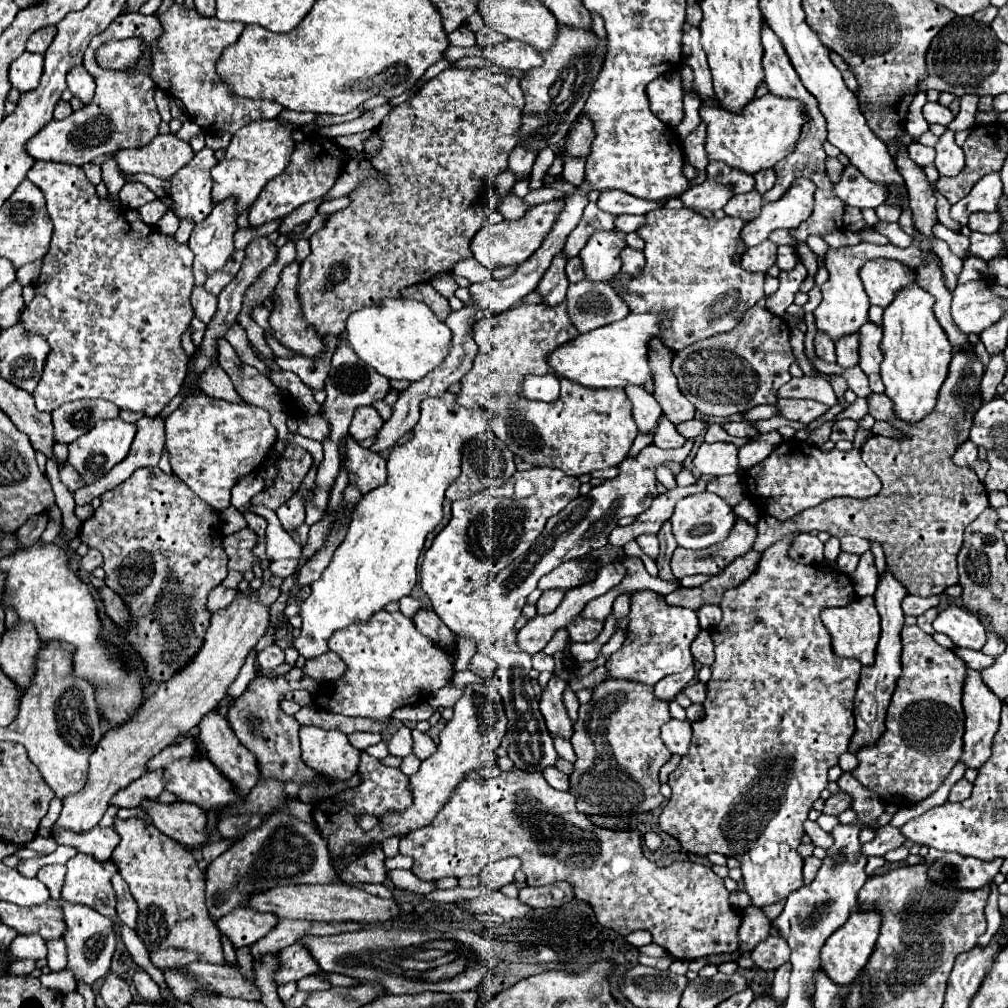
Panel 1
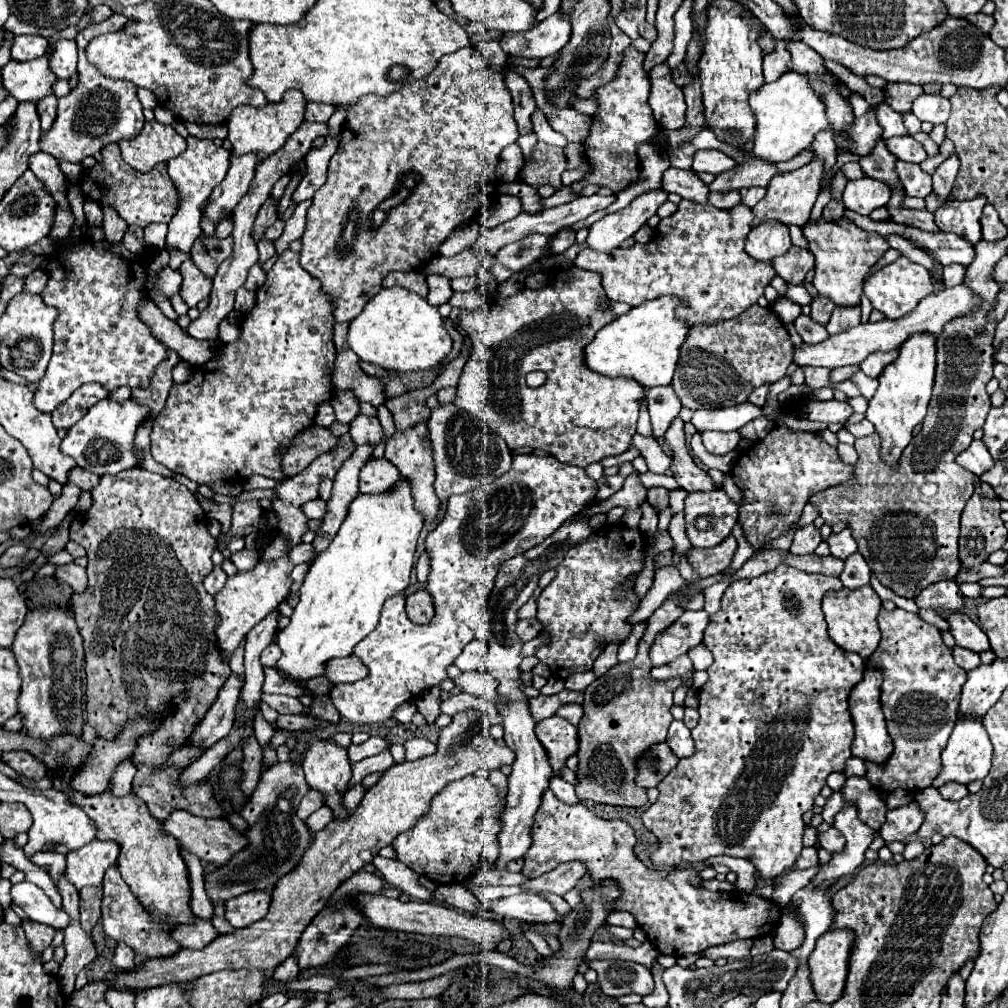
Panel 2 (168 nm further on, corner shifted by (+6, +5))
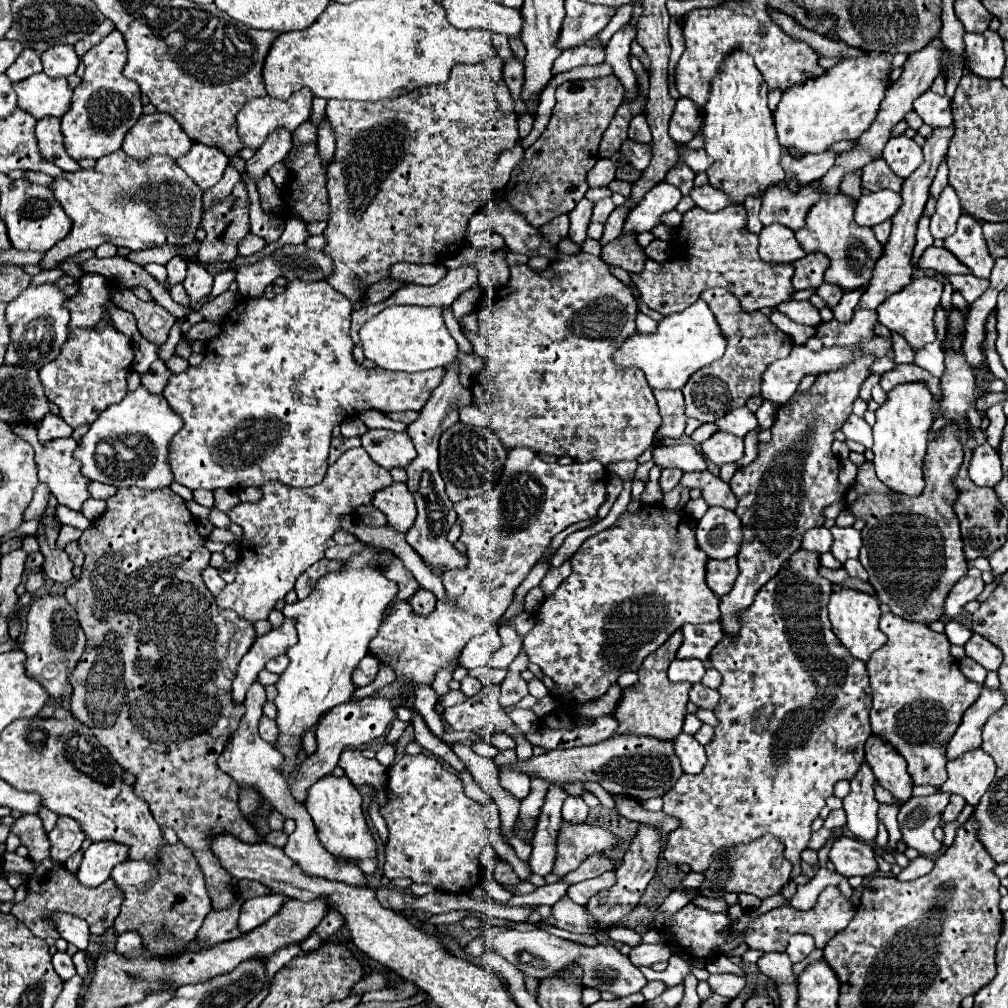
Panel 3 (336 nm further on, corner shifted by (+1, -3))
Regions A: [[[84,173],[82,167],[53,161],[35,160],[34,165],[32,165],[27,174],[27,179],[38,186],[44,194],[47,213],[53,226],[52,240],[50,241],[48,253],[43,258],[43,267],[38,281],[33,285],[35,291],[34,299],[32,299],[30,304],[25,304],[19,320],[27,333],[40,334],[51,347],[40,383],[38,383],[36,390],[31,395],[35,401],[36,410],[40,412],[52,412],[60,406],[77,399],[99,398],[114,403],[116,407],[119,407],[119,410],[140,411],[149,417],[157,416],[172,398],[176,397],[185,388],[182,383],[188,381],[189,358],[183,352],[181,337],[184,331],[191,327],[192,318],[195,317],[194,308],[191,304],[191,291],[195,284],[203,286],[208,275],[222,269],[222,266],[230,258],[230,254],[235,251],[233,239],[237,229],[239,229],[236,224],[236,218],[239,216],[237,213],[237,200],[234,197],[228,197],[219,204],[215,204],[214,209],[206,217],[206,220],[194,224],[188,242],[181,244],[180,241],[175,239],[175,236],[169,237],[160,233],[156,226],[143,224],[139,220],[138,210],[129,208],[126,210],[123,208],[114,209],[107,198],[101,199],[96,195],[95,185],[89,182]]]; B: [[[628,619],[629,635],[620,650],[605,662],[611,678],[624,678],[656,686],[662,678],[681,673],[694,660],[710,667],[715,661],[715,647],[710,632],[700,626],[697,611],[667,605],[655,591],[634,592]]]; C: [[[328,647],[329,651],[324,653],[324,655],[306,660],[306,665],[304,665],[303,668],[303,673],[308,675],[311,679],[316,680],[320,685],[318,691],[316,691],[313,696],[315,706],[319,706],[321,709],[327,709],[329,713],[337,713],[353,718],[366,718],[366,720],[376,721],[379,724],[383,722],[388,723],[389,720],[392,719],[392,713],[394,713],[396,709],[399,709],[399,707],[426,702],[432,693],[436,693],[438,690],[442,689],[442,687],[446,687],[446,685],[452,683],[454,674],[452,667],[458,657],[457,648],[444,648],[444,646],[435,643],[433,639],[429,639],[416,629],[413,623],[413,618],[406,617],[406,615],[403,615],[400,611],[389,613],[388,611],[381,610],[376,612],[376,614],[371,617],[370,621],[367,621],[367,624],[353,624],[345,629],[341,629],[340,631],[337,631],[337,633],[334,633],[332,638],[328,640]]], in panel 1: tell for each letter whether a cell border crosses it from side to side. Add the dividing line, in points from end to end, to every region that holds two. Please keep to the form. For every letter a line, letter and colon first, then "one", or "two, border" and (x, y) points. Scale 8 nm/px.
A: two, border (187, 242), (187, 247), (193, 256), (192, 274), (195, 283)
B: two, border (702, 629), (690, 645), (690, 652), (694, 659)
C: two, border (329, 650), (345, 662), (346, 669), (342, 676), (320, 685)

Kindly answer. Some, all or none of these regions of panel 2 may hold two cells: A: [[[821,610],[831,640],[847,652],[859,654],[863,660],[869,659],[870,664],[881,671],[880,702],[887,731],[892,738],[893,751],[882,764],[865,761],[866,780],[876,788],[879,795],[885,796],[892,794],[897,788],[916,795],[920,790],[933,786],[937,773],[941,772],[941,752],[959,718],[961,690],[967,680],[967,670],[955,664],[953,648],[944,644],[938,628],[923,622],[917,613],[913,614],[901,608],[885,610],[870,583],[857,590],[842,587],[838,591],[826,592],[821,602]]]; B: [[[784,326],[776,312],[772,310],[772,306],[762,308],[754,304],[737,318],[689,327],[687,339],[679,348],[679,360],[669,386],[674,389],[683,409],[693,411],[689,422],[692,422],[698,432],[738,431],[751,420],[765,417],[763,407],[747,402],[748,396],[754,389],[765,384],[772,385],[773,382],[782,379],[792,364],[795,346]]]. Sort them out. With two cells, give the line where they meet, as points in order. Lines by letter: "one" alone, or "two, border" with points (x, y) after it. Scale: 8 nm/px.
A: two, border (882, 606), (876, 617), (880, 639), (869, 658)
B: two, border (746, 402), (742, 401), (719, 408), (698, 408), (693, 411)

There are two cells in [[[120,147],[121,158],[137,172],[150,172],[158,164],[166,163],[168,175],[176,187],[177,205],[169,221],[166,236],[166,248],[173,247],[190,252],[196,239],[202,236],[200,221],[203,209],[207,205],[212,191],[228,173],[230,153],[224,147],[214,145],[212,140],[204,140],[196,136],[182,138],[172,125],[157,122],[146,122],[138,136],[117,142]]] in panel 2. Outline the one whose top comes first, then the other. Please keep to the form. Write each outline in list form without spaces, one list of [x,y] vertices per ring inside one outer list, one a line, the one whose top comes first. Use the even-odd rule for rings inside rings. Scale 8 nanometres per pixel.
[[[146,122],[138,136],[117,142],[121,158],[137,172],[150,172],[158,164],[168,162],[184,152],[187,147],[172,125],[157,122]]]
[[[191,135],[185,140],[187,147],[184,152],[165,162],[177,195],[175,212],[167,224],[166,248],[178,248],[182,252],[189,253],[195,240],[202,236],[200,221],[203,218],[203,209],[214,188],[226,177],[231,157],[229,150],[214,145],[212,140],[204,140]]]

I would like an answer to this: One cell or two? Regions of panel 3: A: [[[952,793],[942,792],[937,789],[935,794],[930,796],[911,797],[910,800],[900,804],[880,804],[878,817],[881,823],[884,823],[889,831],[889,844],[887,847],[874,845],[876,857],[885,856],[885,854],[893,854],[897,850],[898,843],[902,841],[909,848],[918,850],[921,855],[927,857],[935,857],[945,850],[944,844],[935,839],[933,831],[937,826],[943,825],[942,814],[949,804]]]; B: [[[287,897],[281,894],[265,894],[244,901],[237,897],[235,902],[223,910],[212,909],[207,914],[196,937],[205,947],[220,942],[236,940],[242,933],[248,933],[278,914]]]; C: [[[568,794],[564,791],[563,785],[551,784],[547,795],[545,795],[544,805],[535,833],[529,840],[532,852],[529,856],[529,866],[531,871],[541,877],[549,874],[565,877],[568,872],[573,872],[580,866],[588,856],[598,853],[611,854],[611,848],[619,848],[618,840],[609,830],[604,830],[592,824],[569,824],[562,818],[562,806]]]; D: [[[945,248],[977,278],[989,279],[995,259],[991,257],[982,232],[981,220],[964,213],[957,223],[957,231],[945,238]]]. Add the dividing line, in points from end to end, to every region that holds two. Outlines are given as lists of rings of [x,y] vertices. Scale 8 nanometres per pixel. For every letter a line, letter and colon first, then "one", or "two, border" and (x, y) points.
A: two, border (900, 805), (897, 811), (897, 822), (902, 840)
B: two, border (244, 901), (239, 909), (237, 920), (237, 926), (242, 932)
C: two, border (563, 820), (557, 833), (556, 855), (553, 861), (552, 872)
D: one

